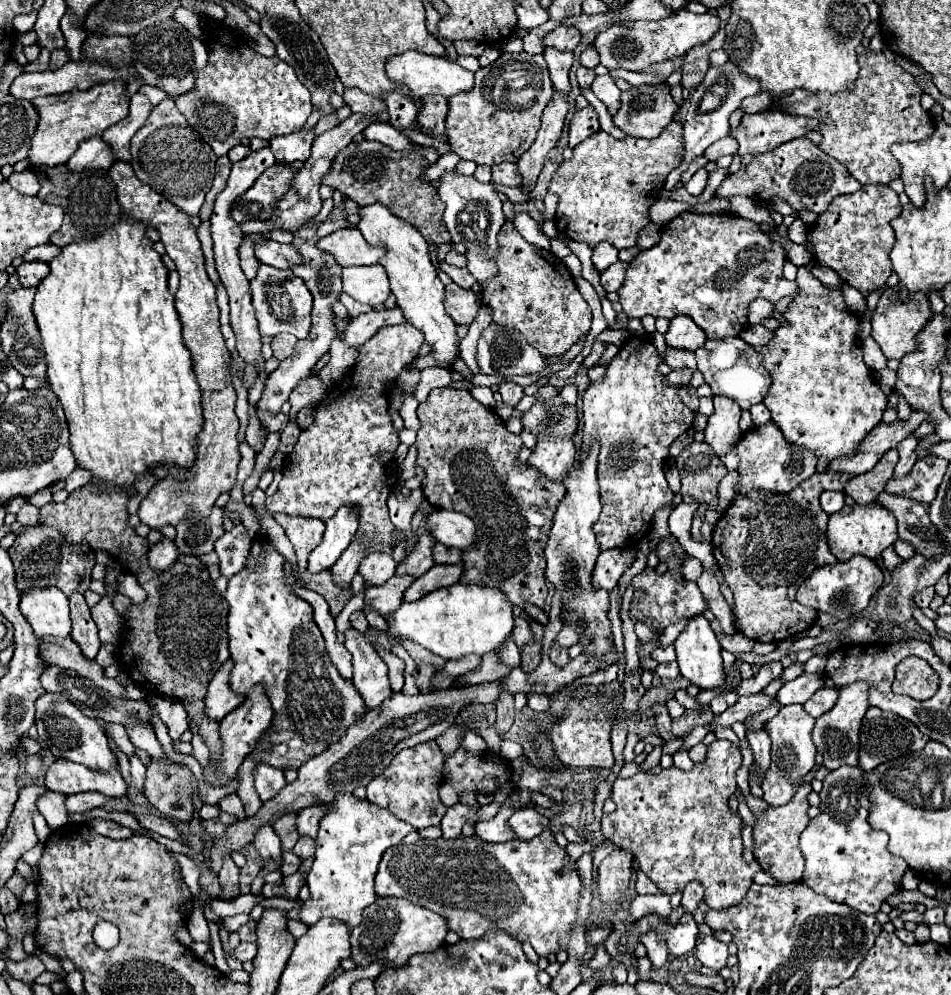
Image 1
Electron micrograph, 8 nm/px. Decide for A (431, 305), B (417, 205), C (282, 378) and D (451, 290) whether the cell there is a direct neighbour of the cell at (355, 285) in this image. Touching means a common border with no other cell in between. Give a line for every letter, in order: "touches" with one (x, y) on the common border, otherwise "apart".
A: touches (387, 276)
B: apart
C: touches (341, 279)
D: apart

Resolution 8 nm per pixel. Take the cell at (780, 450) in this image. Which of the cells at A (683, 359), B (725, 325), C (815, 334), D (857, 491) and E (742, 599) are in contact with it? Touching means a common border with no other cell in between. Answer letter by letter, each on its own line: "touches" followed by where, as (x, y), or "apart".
A: apart
B: apart
C: touches (793, 443)
D: apart
E: touches (796, 486)

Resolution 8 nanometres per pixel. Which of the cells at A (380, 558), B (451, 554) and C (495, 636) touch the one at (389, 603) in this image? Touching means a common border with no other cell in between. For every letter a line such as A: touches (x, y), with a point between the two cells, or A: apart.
A: touches (382, 583)
B: apart
C: touches (394, 610)

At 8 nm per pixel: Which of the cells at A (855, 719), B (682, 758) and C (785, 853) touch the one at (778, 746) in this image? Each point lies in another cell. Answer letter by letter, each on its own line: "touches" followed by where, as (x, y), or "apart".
A: touches (812, 738)
B: apart
C: touches (786, 802)

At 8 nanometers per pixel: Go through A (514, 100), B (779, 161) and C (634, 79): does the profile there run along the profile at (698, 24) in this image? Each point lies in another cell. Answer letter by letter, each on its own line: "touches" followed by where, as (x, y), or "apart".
A: apart
B: apart
C: touches (626, 69)

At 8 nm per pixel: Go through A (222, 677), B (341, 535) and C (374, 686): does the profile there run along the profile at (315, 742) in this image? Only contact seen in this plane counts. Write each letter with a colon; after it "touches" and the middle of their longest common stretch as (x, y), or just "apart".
A: touches (228, 680)
B: apart
C: touches (359, 694)

